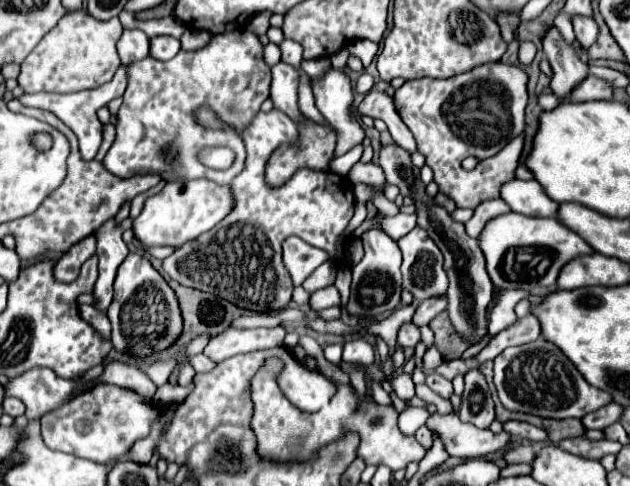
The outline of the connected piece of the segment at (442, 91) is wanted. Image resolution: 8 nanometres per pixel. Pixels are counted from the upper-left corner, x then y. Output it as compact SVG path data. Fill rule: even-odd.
M495 62L477 66L447 80L407 80L399 90L395 90L395 106L403 122L413 132L417 150L425 156L425 164L433 168L433 180L439 184L439 190L451 196L457 208L475 210L481 202L499 198L499 192L465 186L461 162L467 156L475 156L479 160L495 156L507 142L525 130L527 74L521 68Z

